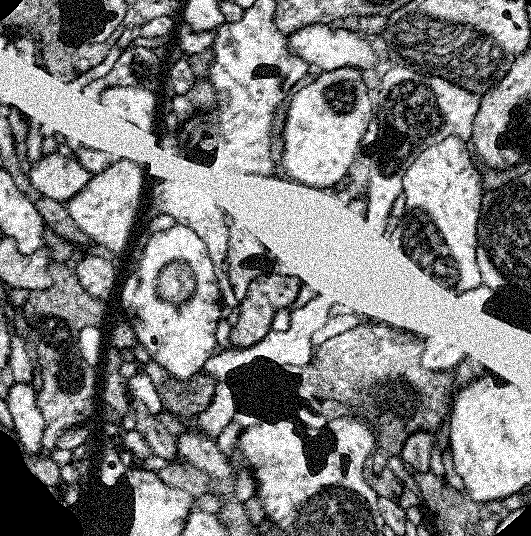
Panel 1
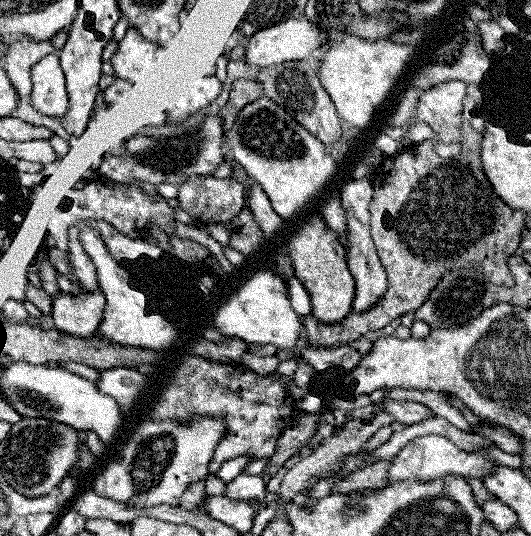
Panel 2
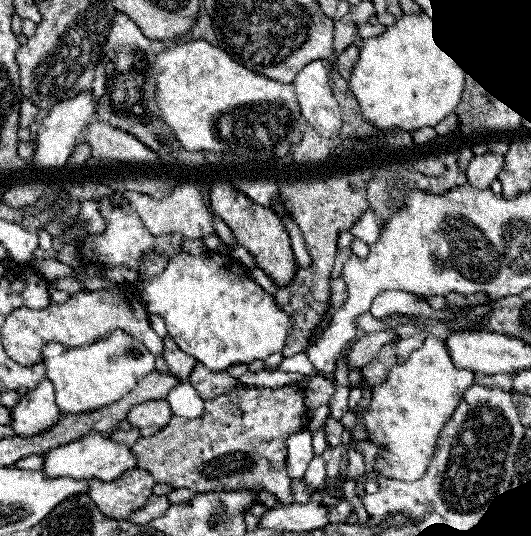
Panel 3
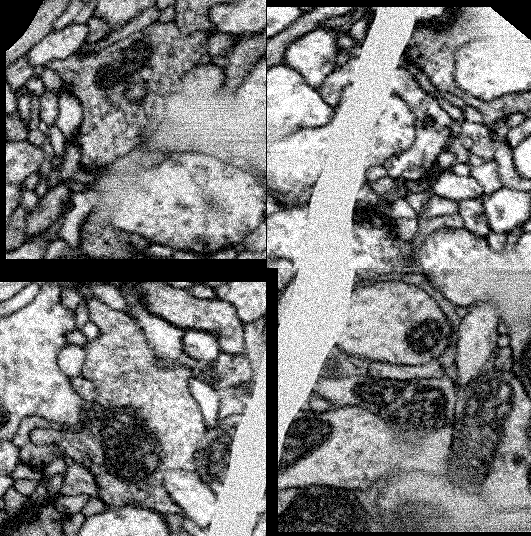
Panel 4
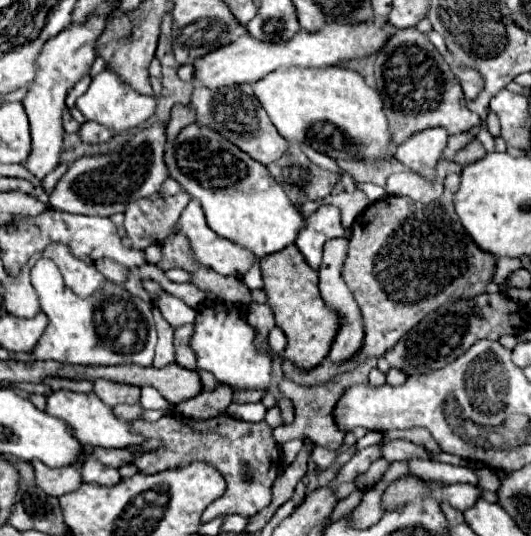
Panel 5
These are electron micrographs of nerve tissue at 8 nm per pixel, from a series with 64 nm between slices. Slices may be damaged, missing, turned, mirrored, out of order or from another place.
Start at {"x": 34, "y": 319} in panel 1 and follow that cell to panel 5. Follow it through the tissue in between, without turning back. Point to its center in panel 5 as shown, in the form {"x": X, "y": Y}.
{"x": 248, "y": 458}

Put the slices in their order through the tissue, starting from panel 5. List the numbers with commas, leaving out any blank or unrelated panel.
5, 2, 3, 4, 1

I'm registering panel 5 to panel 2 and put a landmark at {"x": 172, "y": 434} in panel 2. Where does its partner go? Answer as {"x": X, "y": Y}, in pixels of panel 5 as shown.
{"x": 165, "y": 489}

